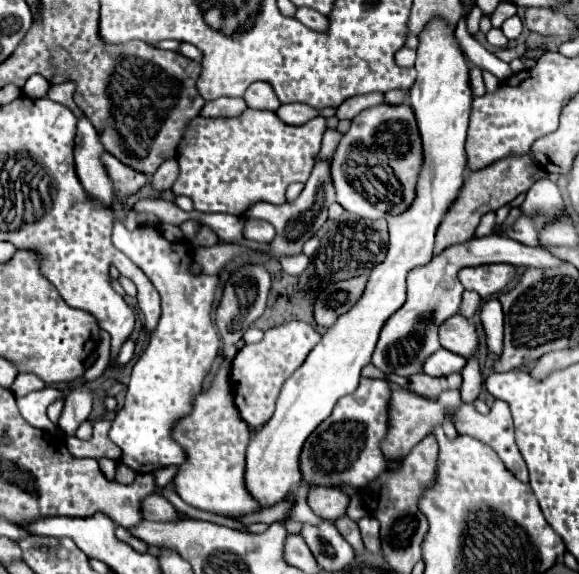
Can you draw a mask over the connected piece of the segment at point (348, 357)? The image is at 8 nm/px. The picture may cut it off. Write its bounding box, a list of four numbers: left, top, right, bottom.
[244,18,474,508]

